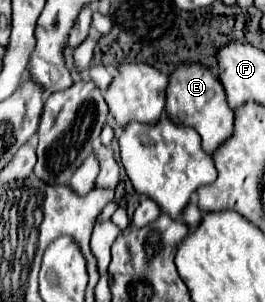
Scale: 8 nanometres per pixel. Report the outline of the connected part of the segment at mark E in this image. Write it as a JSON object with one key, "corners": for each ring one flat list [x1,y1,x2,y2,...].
{"corners":[[181,64,173,70,169,76,167,84,167,104,165,104,165,114,169,116,171,110,171,120,177,124,187,124,197,130,201,136,201,146,207,154,211,154,219,144,225,142,227,136,231,136,233,130,233,110,227,106,225,92,217,76,203,64]]}

